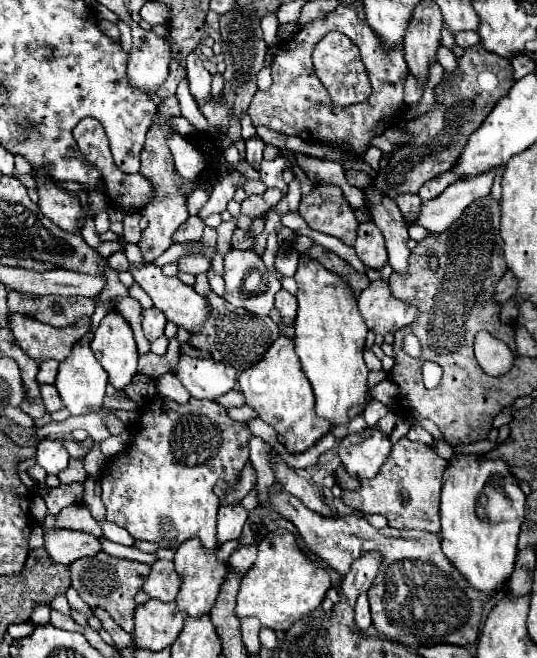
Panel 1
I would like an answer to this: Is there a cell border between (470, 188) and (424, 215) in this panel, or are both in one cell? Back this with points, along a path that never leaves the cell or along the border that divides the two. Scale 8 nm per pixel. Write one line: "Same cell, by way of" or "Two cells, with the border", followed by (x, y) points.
Same cell, by way of (450, 209)

